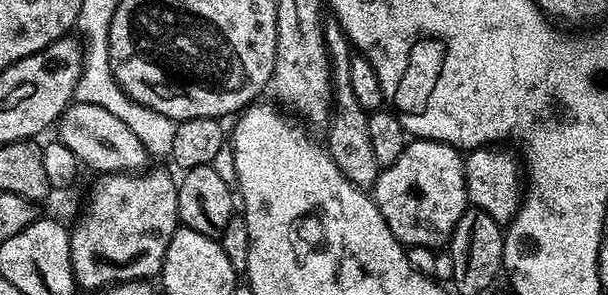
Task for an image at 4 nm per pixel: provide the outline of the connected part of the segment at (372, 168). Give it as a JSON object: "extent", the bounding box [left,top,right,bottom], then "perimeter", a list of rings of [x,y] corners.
{"extent":[323,21,380,189],"perimeter":[[[327,21],[323,27],[324,44],[328,53],[331,67],[332,103],[331,114],[326,124],[326,140],[324,146],[328,157],[337,167],[339,172],[359,189],[369,189],[376,182],[380,167],[370,148],[369,137],[366,134],[365,124],[367,113],[356,100],[352,86],[350,86],[350,68],[352,60],[352,46],[345,36],[344,31],[335,21]]]}

